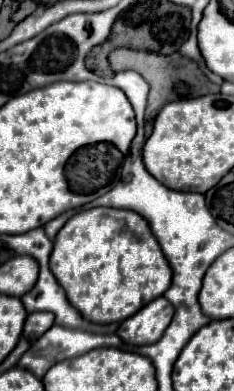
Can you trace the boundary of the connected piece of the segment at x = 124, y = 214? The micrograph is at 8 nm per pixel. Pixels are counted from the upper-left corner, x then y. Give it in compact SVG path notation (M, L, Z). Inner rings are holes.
M90 208L74 214L56 234L50 270L66 290L70 304L90 322L122 322L162 296L172 282L172 268L148 222L122 208Z

